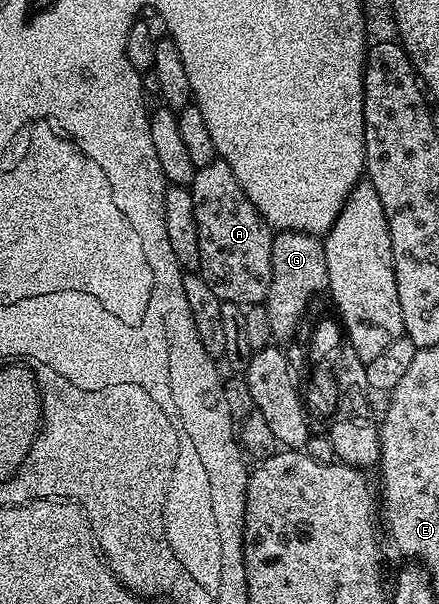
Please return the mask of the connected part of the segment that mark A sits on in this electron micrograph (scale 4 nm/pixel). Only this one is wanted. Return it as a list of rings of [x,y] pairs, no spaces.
[[[218,157],[210,165],[199,168],[190,190],[197,219],[199,275],[214,289],[221,303],[233,303],[242,308],[263,304],[272,276],[273,228],[260,216],[250,197],[242,193],[234,169],[230,169],[224,159]]]

